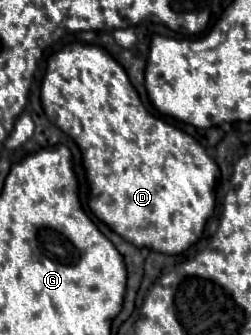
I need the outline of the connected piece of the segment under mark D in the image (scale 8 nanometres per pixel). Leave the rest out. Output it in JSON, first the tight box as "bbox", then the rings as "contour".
{"bbox":[41,43,219,255],"contour":[[[71,43],[57,51],[41,85],[41,105],[51,123],[65,131],[81,149],[89,183],[89,209],[125,241],[159,253],[177,255],[189,249],[201,235],[215,209],[215,183],[219,167],[207,151],[185,131],[153,117],[139,101],[125,69],[97,45]]]}

